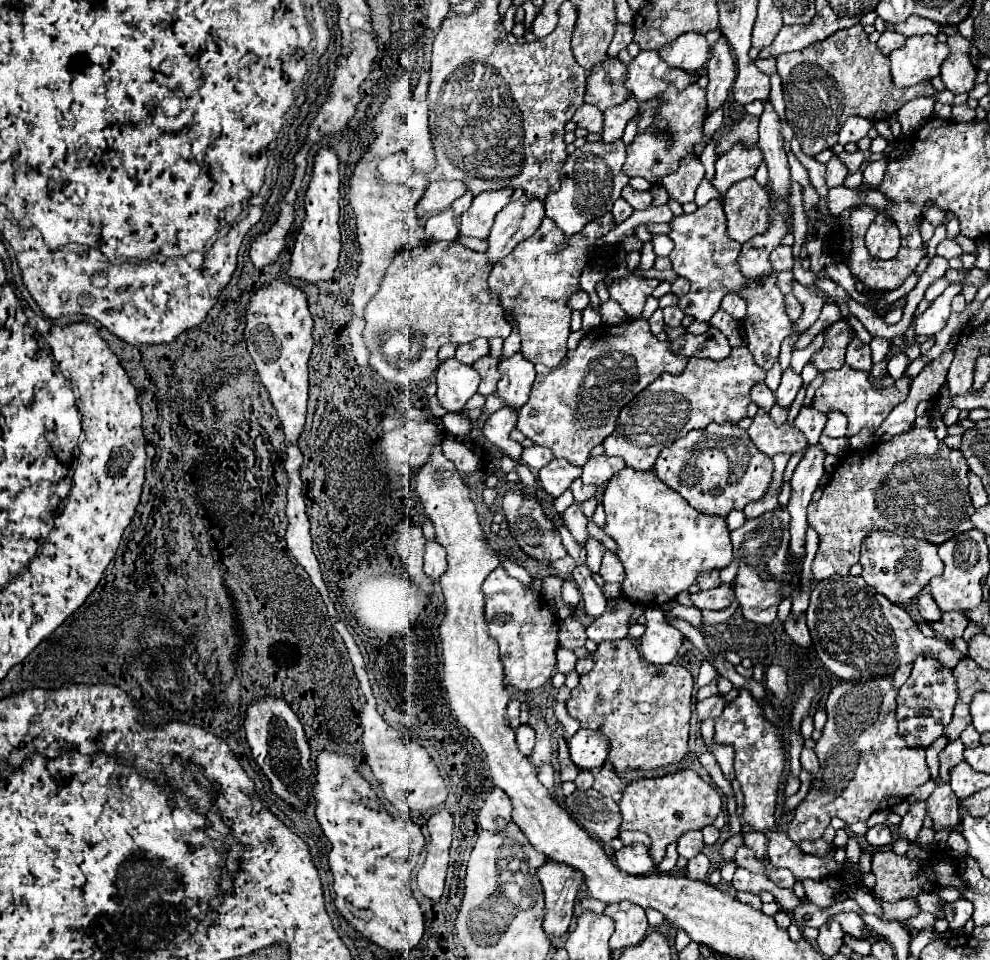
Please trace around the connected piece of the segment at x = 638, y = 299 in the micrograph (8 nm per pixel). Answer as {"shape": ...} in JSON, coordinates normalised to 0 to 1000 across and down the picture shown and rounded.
{"shape":[[[644,288],[624,290],[616,296],[616,310],[624,313],[636,331],[646,331],[653,310],[659,306],[663,298],[665,292],[651,292]]]}

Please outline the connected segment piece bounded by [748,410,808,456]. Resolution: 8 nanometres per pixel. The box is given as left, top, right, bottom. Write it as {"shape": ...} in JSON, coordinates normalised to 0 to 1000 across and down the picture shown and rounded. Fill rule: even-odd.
{"shape":[[[768,427],[764,431],[764,435],[760,438],[760,444],[756,446],[756,454],[762,460],[762,465],[768,471],[772,471],[774,475],[782,475],[788,471],[802,473],[816,465],[814,454],[810,454],[810,450],[806,446],[802,446],[798,442],[784,444],[780,440],[780,435]]]}

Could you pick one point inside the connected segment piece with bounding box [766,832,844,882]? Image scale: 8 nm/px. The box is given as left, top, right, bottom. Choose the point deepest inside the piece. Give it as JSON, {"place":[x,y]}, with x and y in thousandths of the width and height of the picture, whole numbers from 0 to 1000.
{"place":[789,886]}

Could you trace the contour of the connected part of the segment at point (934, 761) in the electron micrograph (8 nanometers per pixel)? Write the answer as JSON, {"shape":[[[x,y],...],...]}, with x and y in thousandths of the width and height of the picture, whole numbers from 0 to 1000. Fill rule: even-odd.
{"shape":[[[947,769],[941,777],[935,779],[935,796],[937,796],[937,802],[939,802],[939,813],[943,813],[943,815],[949,813],[947,810],[949,808],[949,804],[947,804],[947,785],[956,775],[958,775],[956,769]]]}

